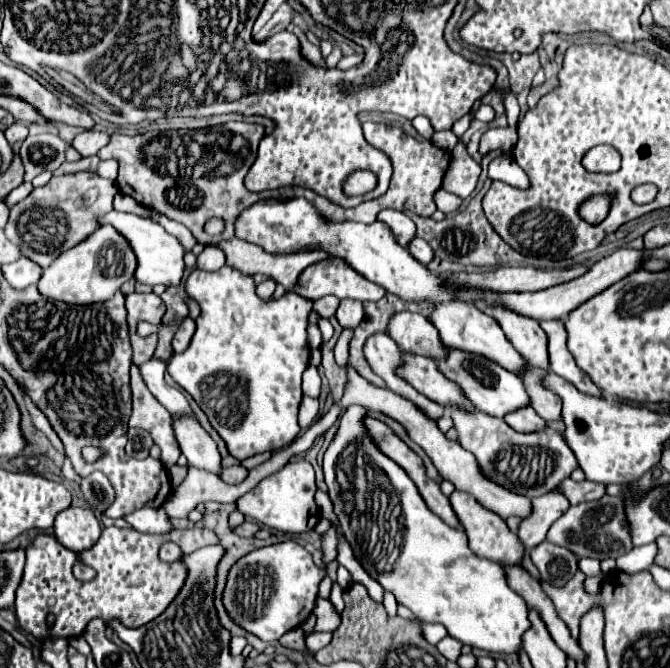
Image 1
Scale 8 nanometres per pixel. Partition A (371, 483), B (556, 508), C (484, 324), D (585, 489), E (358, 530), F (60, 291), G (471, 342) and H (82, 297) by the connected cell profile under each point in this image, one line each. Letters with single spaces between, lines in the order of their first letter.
A E
B
C G
D
F H

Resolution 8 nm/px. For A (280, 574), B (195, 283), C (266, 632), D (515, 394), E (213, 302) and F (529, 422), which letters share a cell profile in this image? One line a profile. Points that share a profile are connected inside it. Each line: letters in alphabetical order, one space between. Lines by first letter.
A C
B E
D
F

